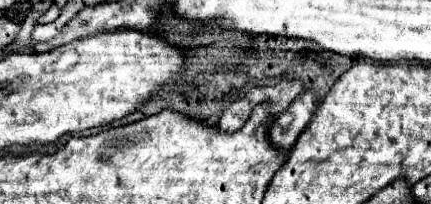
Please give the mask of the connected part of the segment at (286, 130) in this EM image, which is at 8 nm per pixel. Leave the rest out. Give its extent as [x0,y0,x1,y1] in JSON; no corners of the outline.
[270,90,316,148]

